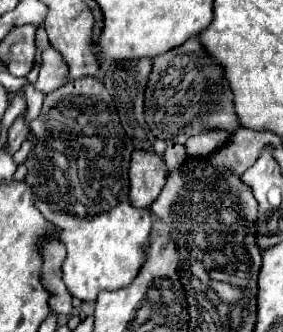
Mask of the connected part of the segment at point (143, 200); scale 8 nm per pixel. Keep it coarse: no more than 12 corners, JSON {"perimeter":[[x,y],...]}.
{"perimeter":[[135,150],[129,202],[149,208],[165,186],[165,162]]}

